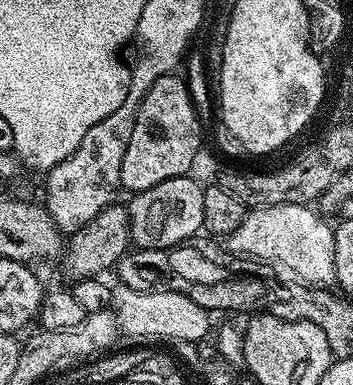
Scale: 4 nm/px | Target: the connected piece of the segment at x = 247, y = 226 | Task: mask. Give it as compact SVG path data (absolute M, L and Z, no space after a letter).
M265 205L247 210L238 231L226 239L229 254L241 259L259 261L261 266L277 265L288 273L293 273L297 282L311 285L318 289L331 290L336 285L334 267L333 226L327 225L315 208L306 205Z

